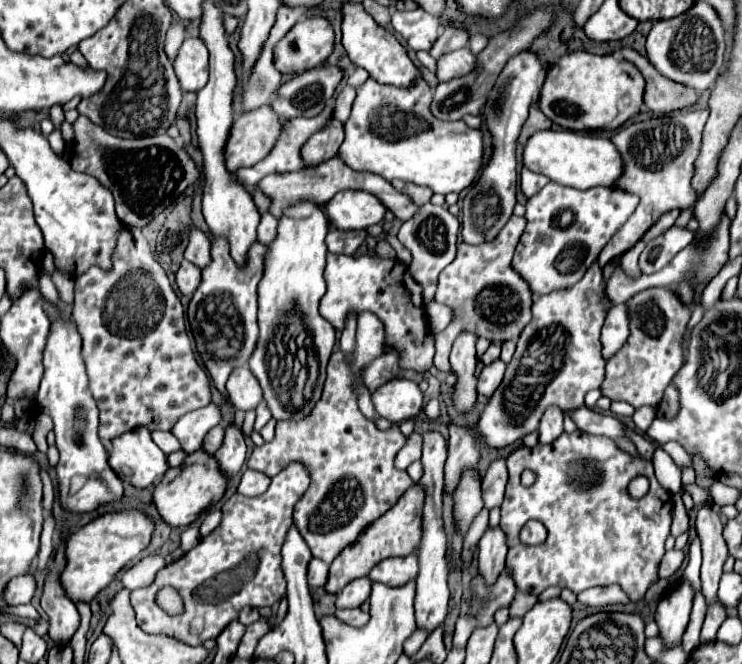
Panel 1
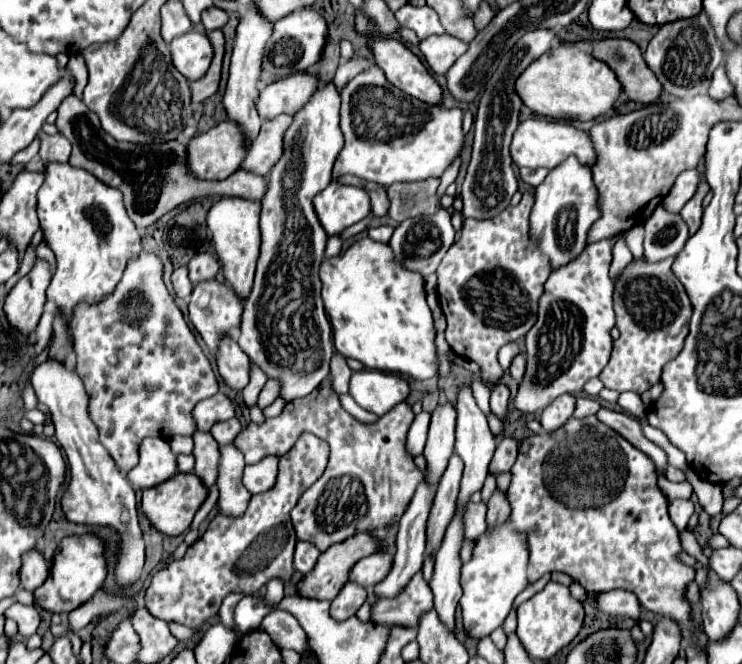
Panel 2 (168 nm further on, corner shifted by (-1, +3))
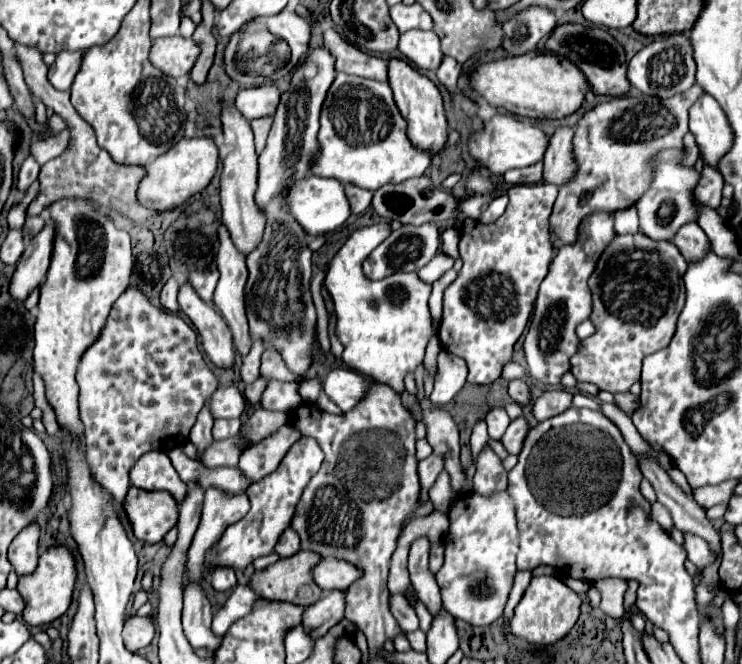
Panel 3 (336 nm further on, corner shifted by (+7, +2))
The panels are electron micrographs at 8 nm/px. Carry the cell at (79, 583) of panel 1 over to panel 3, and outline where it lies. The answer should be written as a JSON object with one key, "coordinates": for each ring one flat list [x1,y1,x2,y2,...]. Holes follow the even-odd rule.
{"coordinates":[[65,546,47,548,39,556,35,572,31,572,27,576,19,576,19,580,17,580,17,590,25,600,23,620,29,626,43,626,43,624,51,624,53,620,63,616,65,610,71,604,73,586,75,586,75,560,73,560,73,554]]}

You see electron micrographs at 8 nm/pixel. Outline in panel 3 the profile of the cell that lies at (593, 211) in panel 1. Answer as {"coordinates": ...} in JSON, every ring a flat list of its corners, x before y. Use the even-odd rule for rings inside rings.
{"coordinates":[[561,126,555,130,555,134,549,138,549,146,543,158,545,164,545,182,551,184,565,184,567,180,573,178,575,174,575,158,571,152,571,138,573,138,573,128]]}

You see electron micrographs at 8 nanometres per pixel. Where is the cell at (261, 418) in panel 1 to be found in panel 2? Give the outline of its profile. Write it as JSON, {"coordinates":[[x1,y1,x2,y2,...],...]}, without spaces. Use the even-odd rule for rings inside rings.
{"coordinates":[[269,379,269,381,265,383,265,387,263,387,261,395,259,395,257,407,259,407,259,409,269,407,277,397,279,397,279,381,277,381,277,379]]}

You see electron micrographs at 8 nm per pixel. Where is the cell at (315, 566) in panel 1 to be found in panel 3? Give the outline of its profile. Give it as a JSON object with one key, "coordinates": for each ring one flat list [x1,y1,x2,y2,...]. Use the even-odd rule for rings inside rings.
{"coordinates":[[289,526,283,536,279,538,279,544,275,546,275,552,281,556,281,558,287,558,287,556,293,556,299,552,299,536,293,532,293,528]]}

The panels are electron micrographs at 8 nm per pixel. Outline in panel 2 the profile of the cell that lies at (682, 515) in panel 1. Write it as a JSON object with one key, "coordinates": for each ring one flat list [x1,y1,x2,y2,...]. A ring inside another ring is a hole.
{"coordinates":[[673,499,669,503,669,517,679,531,683,531,687,527,687,521,691,515,693,515,693,501,691,499]]}

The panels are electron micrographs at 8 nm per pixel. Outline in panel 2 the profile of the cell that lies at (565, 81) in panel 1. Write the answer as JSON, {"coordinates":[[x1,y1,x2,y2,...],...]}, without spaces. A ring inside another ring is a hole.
{"coordinates":[[573,45,551,47,547,55,543,55,523,71,523,75,515,83,515,89,525,107,529,107,533,113,563,121,597,119,615,109,623,91,611,67]]}

